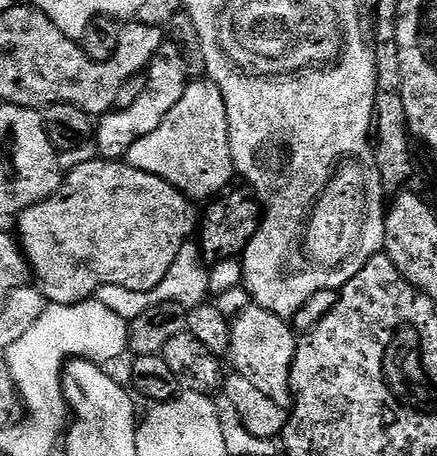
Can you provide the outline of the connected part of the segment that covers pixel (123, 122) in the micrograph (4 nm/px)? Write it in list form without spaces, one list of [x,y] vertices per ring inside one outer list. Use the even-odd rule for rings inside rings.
[[[165,41],[161,45],[161,49],[157,49],[153,61],[145,72],[146,79],[147,84],[140,89],[139,96],[124,111],[112,109],[98,120],[93,142],[99,147],[99,154],[102,158],[112,161],[122,160],[126,156],[127,150],[137,141],[141,141],[141,137],[153,133],[153,129],[157,129],[157,125],[161,125],[161,121],[165,121],[169,109],[173,109],[173,105],[177,105],[177,101],[181,101],[181,97],[185,97],[189,76],[183,51],[179,48],[178,43]]]

